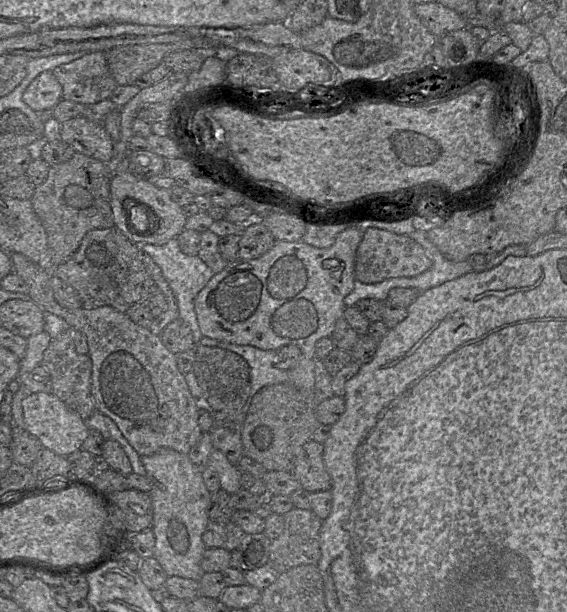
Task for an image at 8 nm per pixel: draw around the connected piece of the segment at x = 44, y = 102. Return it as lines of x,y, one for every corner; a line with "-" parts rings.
51,71
37,75
22,94
22,100
35,112
51,111
62,99
62,88

